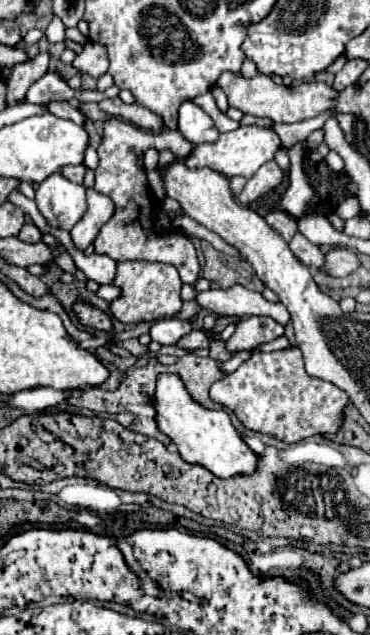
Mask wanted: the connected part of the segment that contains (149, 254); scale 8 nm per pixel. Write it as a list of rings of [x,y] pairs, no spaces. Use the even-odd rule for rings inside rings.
[[[112,117],[104,123],[104,137],[102,137],[100,147],[96,149],[100,163],[94,171],[96,173],[94,189],[108,195],[114,201],[116,209],[114,209],[114,215],[110,217],[110,221],[100,229],[100,233],[94,241],[94,253],[108,255],[116,263],[134,261],[134,259],[168,263],[178,269],[180,279],[184,283],[192,285],[200,275],[200,263],[198,263],[192,241],[188,239],[188,235],[184,235],[182,231],[176,231],[176,229],[170,229],[166,235],[162,235],[162,233],[158,233],[158,229],[154,225],[156,211],[158,211],[158,207],[162,207],[162,203],[158,203],[154,193],[150,191],[146,171],[138,163],[138,159],[152,147],[158,151],[170,149],[176,159],[184,159],[190,155],[194,145],[190,141],[186,141],[182,137],[182,133],[170,131],[170,129],[152,133],[146,129],[138,129],[116,117]]]

